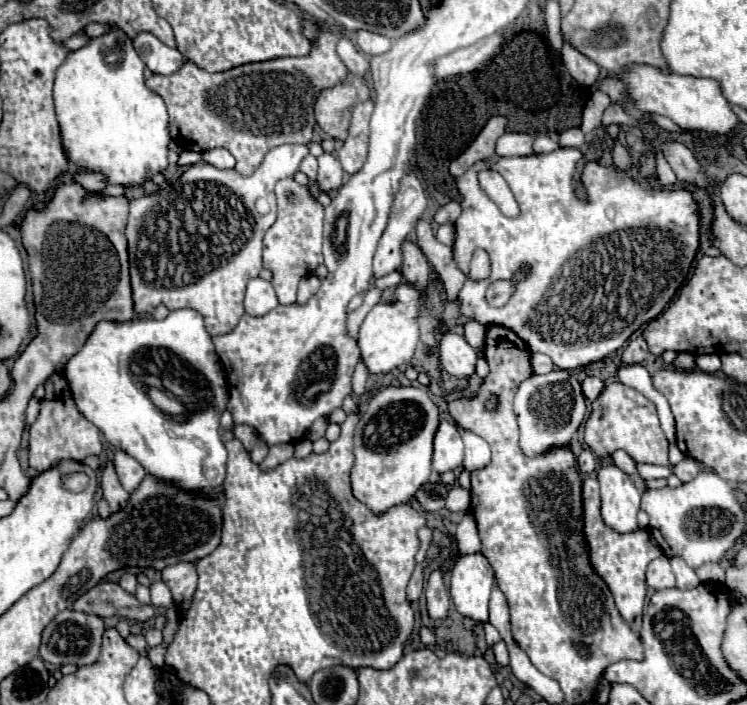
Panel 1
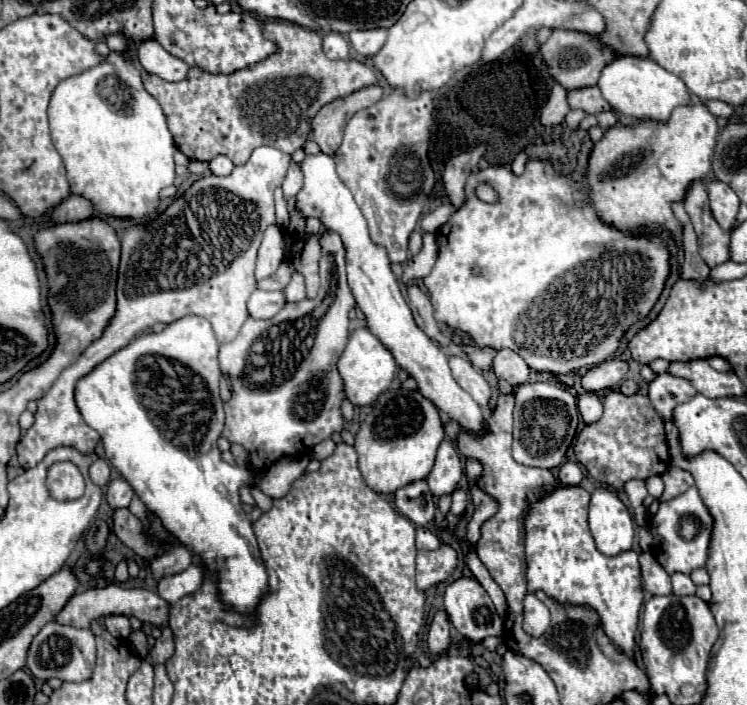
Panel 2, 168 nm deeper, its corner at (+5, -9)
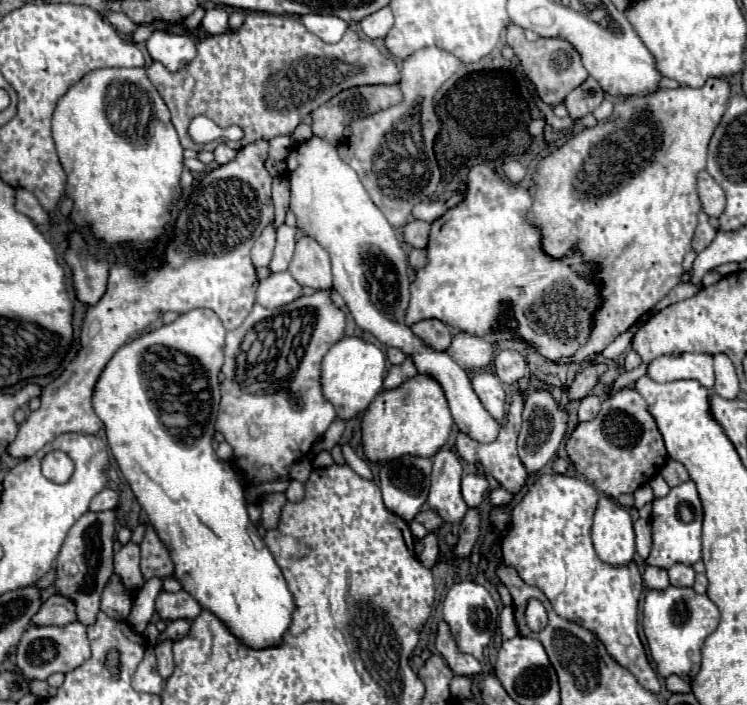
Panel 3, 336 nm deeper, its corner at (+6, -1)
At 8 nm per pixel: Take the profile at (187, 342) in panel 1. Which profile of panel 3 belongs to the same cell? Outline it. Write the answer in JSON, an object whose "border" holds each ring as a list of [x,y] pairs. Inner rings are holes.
{"border":[[[192,309],[184,315],[180,315],[174,323],[170,325],[162,325],[160,329],[146,333],[130,343],[126,343],[122,349],[118,349],[114,353],[114,357],[110,359],[110,363],[106,365],[106,369],[102,371],[96,389],[94,389],[94,411],[96,415],[104,421],[106,427],[106,435],[108,435],[108,443],[110,449],[126,477],[126,481],[130,483],[134,497],[138,499],[140,507],[144,509],[150,525],[154,527],[154,531],[160,535],[160,541],[168,547],[170,559],[174,563],[174,579],[182,585],[184,591],[188,591],[204,609],[212,611],[226,627],[228,631],[232,631],[232,635],[236,635],[236,639],[240,639],[240,643],[244,643],[246,647],[252,649],[264,649],[264,647],[276,647],[282,643],[284,633],[288,631],[288,627],[292,625],[292,613],[296,611],[296,603],[292,599],[292,593],[286,585],[286,579],[278,567],[278,563],[274,561],[272,553],[268,551],[266,545],[262,545],[262,537],[258,535],[258,531],[252,527],[248,513],[246,513],[246,499],[244,499],[244,481],[240,479],[238,471],[234,469],[232,463],[228,461],[220,461],[214,457],[214,449],[212,449],[212,435],[214,435],[214,423],[216,423],[216,415],[218,415],[218,403],[220,403],[220,389],[218,389],[218,373],[220,367],[224,363],[224,337],[226,337],[226,329],[220,323],[218,315],[212,309]]]}

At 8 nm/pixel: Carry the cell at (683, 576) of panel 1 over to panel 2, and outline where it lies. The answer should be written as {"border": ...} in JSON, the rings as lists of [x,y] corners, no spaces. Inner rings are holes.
{"border":[[[673,573],[671,581],[673,581],[673,593],[675,595],[693,595],[695,593],[695,585],[689,579],[689,575],[685,575],[685,573]]]}

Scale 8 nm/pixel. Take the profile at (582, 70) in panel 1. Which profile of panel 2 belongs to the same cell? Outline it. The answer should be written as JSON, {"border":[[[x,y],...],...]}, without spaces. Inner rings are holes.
{"border":[[[597,85],[593,87],[581,87],[581,89],[571,89],[567,93],[567,101],[571,109],[583,109],[587,113],[599,113],[599,111],[609,111],[609,103],[601,97],[601,91]]]}

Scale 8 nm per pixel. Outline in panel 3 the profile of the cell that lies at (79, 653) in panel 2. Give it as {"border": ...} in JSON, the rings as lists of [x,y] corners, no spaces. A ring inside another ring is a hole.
{"border":[[[78,621],[64,627],[36,627],[30,625],[18,647],[16,647],[16,665],[28,679],[48,679],[52,673],[68,673],[80,667],[90,659],[90,643],[86,637],[86,627]]]}

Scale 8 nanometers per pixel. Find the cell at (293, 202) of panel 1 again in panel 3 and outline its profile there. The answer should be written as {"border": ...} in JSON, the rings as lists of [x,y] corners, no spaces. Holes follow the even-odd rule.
{"border":[[[268,225],[252,247],[254,267],[266,267],[270,263],[272,253],[274,253],[274,241],[276,241],[276,229],[274,229],[274,225]]]}

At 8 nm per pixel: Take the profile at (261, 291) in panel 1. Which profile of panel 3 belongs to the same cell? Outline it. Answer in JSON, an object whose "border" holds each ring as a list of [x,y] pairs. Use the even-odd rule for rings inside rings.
{"border":[[[284,271],[284,273],[272,273],[270,277],[260,281],[256,301],[268,309],[276,309],[296,301],[302,295],[304,293],[300,283],[288,271]]]}

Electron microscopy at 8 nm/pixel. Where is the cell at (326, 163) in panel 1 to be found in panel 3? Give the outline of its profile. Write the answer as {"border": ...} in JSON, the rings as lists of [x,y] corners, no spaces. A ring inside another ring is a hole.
{"border":[[[314,135],[290,149],[284,175],[290,181],[290,211],[296,215],[298,229],[316,239],[330,253],[334,289],[346,301],[354,323],[372,333],[386,347],[398,347],[406,355],[412,355],[418,373],[432,375],[444,387],[458,429],[474,441],[492,443],[500,431],[500,425],[480,403],[468,373],[446,353],[436,353],[424,341],[414,337],[410,327],[404,323],[410,301],[408,255],[402,251],[394,227],[372,203],[356,171],[338,157],[336,147]]]}

